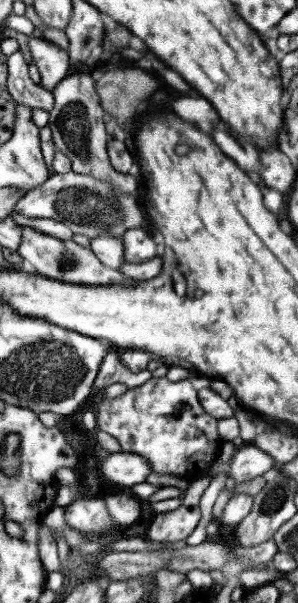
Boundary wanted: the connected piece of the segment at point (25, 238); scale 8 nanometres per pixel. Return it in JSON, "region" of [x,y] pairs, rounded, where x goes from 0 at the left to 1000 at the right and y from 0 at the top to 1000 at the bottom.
{"region":[[[70,375],[70,403],[57,406],[57,421],[70,425],[81,441],[104,449],[171,464],[215,469],[285,473],[446,473],[456,466],[399,454],[393,446],[372,446],[339,438],[319,420],[299,410],[265,408],[238,396],[205,398],[154,390],[91,375]]]}

